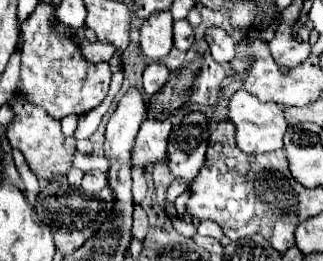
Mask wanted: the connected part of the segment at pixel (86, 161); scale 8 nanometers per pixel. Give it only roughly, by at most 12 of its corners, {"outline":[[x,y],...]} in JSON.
{"outline":[[74,152],[72,166],[108,172],[108,160],[96,154]]}

